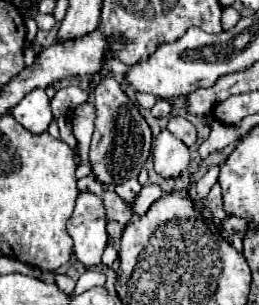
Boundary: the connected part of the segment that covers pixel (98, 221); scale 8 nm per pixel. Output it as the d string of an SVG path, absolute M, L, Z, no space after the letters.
M82 192L76 200L66 230L74 242L72 254L76 256L76 260L86 268L98 266L108 242L102 200L90 192Z

